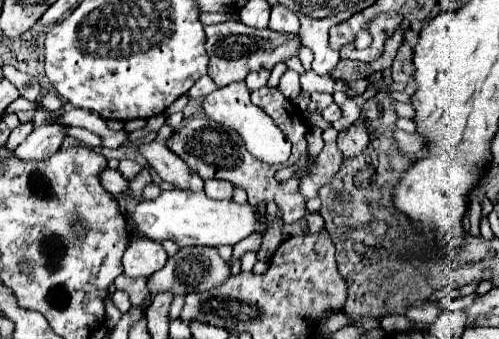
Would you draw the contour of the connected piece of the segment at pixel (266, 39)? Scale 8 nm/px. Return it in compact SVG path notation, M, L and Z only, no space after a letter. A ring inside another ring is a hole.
M222 22L214 26L204 26L206 32L206 52L210 56L208 64L208 76L218 84L218 86L228 86L232 82L242 82L248 72L256 72L260 68L272 70L274 64L286 62L292 56L298 56L300 38L296 36L280 36L278 32L272 32L270 28L258 30L250 28L242 22Z

